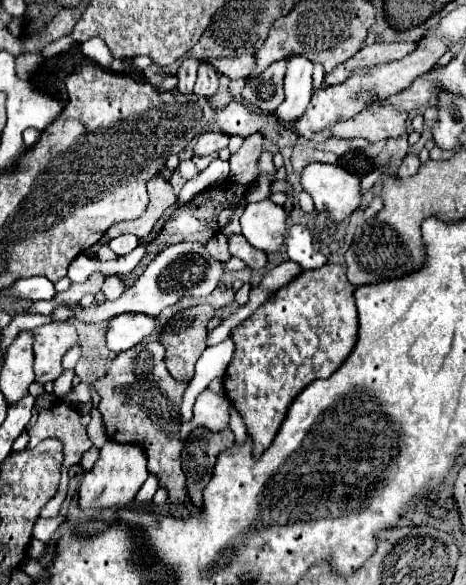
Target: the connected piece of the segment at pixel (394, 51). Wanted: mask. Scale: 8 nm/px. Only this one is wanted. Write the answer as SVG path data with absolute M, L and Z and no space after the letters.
M416 41L414 43L374 43L374 45L366 45L352 59L342 63L338 67L338 71L332 71L332 75L326 75L324 83L326 85L338 85L338 83L346 81L350 77L350 73L356 71L356 69L374 67L374 65L382 65L382 63L392 63L392 61L402 59L404 55L412 53L416 47L418 47Z

